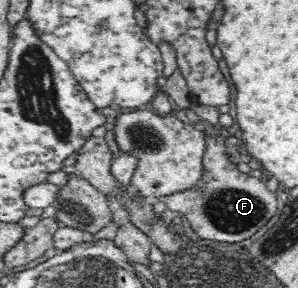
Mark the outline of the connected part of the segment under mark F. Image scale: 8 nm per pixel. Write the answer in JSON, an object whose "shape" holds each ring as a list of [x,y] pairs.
{"shape":[[[206,134],[204,139],[204,173],[200,181],[190,189],[144,199],[144,203],[154,206],[158,201],[163,202],[168,211],[183,215],[192,230],[202,239],[226,243],[250,239],[254,232],[258,232],[278,212],[276,194],[268,190],[260,179],[238,171],[237,164],[233,164],[226,154],[222,136]]]}

